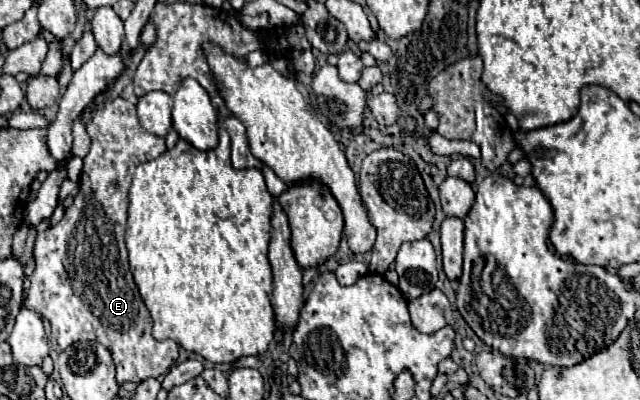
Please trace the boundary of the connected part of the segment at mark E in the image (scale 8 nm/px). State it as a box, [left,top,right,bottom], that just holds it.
[24,97,178,383]

